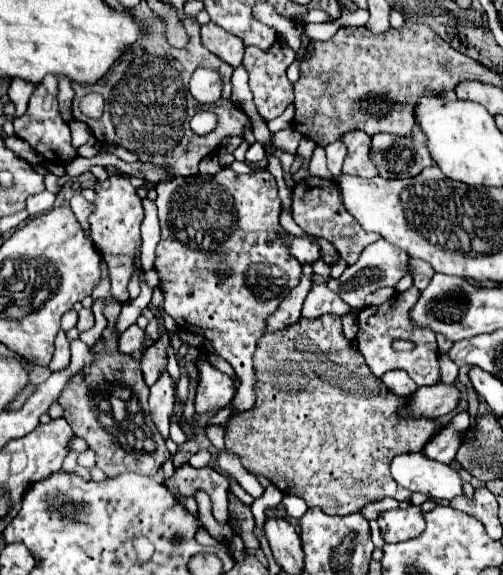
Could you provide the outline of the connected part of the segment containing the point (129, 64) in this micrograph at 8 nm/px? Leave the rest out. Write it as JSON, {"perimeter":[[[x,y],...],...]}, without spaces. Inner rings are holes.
{"perimeter":[[[183,17],[183,25],[189,33],[189,45],[185,49],[175,49],[167,45],[165,37],[159,33],[151,33],[149,37],[137,41],[127,53],[113,65],[113,69],[95,85],[73,85],[75,99],[73,99],[73,117],[77,121],[85,121],[93,135],[103,133],[105,143],[115,143],[131,151],[139,157],[141,163],[151,163],[171,171],[163,181],[171,181],[175,177],[189,177],[197,175],[199,161],[211,153],[215,153],[225,137],[241,137],[245,129],[253,129],[251,117],[235,107],[229,99],[231,95],[231,75],[233,67],[225,65],[217,55],[209,53],[199,41],[199,23],[191,17]],[[199,67],[213,67],[213,69],[227,69],[223,97],[215,105],[201,107],[189,93],[189,79],[195,69]],[[87,93],[101,93],[105,99],[105,111],[99,119],[89,119],[79,111],[79,99]],[[199,109],[211,109],[219,117],[219,125],[207,137],[199,137],[189,129],[189,117],[193,117]]]}

